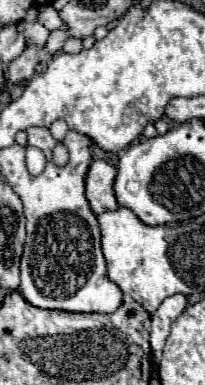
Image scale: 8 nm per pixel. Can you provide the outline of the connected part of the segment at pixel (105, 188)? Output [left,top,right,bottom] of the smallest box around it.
[85,159,119,215]

